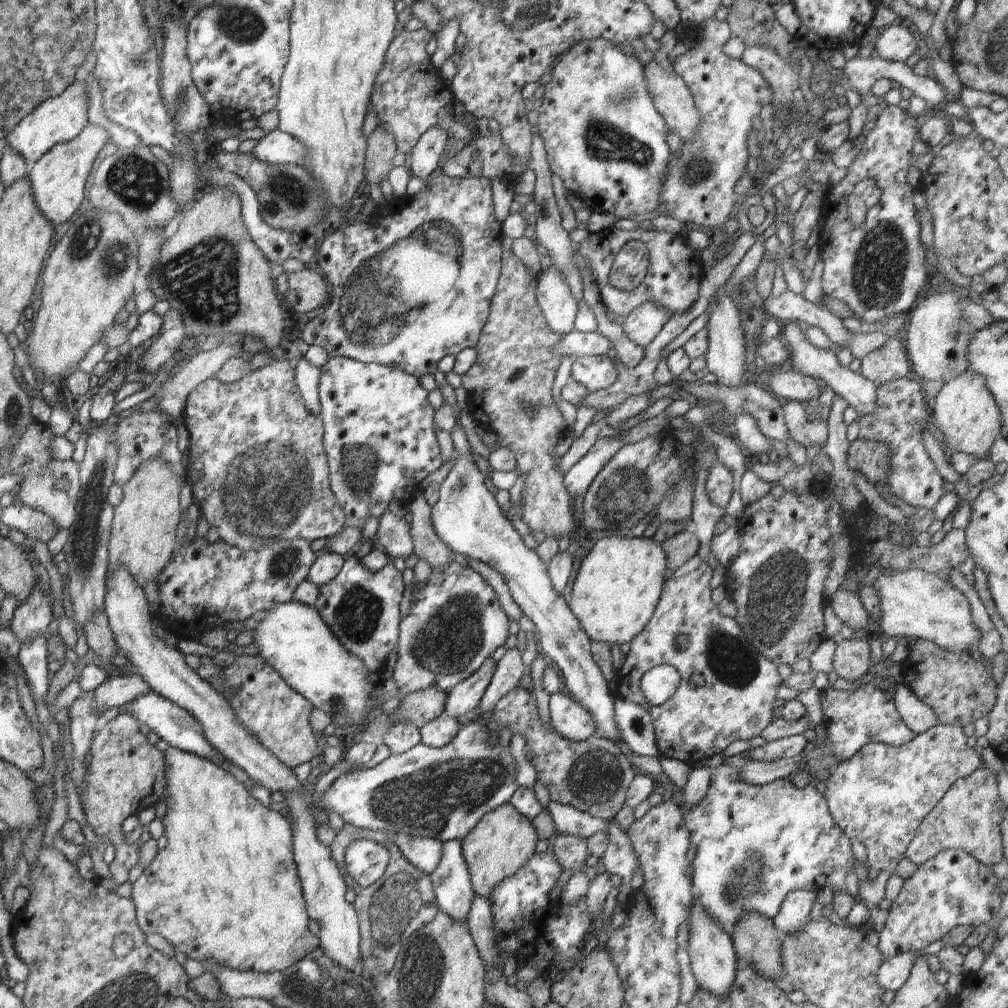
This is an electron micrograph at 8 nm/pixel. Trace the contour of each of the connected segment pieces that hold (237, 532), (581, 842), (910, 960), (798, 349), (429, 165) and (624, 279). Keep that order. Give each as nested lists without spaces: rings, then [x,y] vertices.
[[[272,360],[270,364],[263,364],[258,370],[251,370],[238,382],[222,383],[213,377],[202,382],[190,392],[183,410],[182,422],[190,434],[186,475],[187,481],[192,485],[193,500],[199,506],[200,513],[206,518],[210,528],[218,528],[220,539],[244,552],[270,546],[278,540],[303,539],[308,543],[315,540],[331,540],[340,530],[345,528],[344,512],[339,508],[330,489],[329,467],[323,444],[324,426],[322,420],[320,420],[320,415],[314,416],[306,410],[302,398],[298,394],[294,376],[295,370],[290,362]]]
[[[557,833],[552,841],[551,849],[558,864],[560,864],[560,868],[564,871],[569,870],[575,873],[587,866],[589,854],[584,838]]]
[[[904,952],[885,959],[876,972],[878,986],[883,991],[896,993],[910,977],[910,970],[918,956],[922,956],[922,952]]]
[[[796,321],[782,324],[781,337],[790,348],[789,367],[814,380],[824,380],[838,396],[842,396],[848,405],[856,410],[858,416],[872,414],[876,406],[876,384],[863,378],[858,372],[853,372],[848,366],[840,363],[836,356],[836,349],[820,349],[814,346],[807,338],[805,327]]]
[[[438,126],[424,132],[411,152],[411,175],[420,180],[430,179],[430,175],[440,166],[442,153],[450,146],[449,140],[448,132]]]
[[[643,240],[630,241],[614,258],[608,281],[614,288],[630,292],[644,281],[648,268],[648,244]]]

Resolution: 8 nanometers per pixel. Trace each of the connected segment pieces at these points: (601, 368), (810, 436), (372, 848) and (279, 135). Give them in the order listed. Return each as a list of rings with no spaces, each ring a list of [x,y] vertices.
[[[584,356],[572,364],[571,379],[589,393],[609,388],[616,382],[617,369],[613,356]]]
[[[783,400],[782,410],[788,432],[798,444],[807,446],[824,447],[828,437],[828,426],[819,417],[812,422],[806,415],[804,404],[794,400]]]
[[[371,839],[354,840],[348,844],[345,866],[348,875],[362,888],[375,884],[384,876],[390,862],[388,848]]]
[[[277,128],[258,140],[253,154],[262,162],[302,166],[306,150],[292,135]]]

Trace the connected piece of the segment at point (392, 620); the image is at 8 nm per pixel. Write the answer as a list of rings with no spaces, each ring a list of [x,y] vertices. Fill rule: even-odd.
[[[351,553],[346,557],[338,575],[319,587],[314,604],[333,636],[346,648],[346,652],[364,664],[372,683],[381,680],[383,664],[388,654],[398,646],[400,636],[400,603],[405,590],[403,574],[396,570],[392,559],[378,571],[364,568],[361,560]]]

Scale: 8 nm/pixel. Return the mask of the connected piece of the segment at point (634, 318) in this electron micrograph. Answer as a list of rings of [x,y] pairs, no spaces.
[[[646,302],[628,314],[621,328],[630,342],[646,348],[658,337],[668,320],[668,314],[662,306]]]

